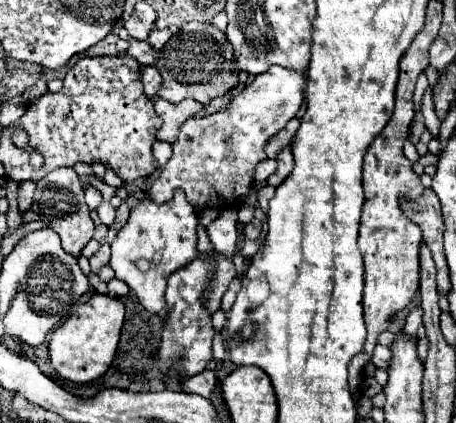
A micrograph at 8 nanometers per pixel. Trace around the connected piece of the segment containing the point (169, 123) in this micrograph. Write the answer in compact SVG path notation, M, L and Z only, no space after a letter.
M157 99L155 113L163 119L161 129L157 131L157 139L173 143L177 139L177 133L179 133L179 127L183 125L183 121L193 117L201 109L203 109L203 105L193 99L185 99L181 103L169 103L165 99Z

